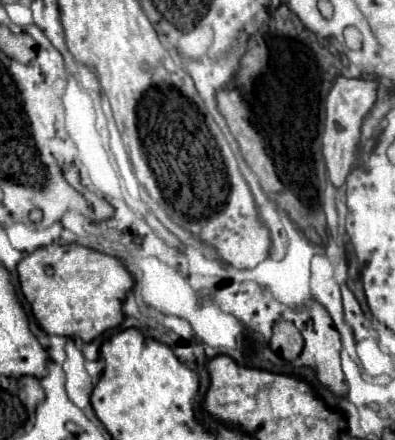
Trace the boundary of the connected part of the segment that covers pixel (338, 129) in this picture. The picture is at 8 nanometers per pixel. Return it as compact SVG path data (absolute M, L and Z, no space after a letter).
M337 76L329 96L327 96L327 122L325 122L325 134L323 134L323 156L327 164L329 178L333 186L341 186L357 162L357 144L359 144L359 130L363 116L371 110L375 96L377 96L379 82L373 78L345 78Z

